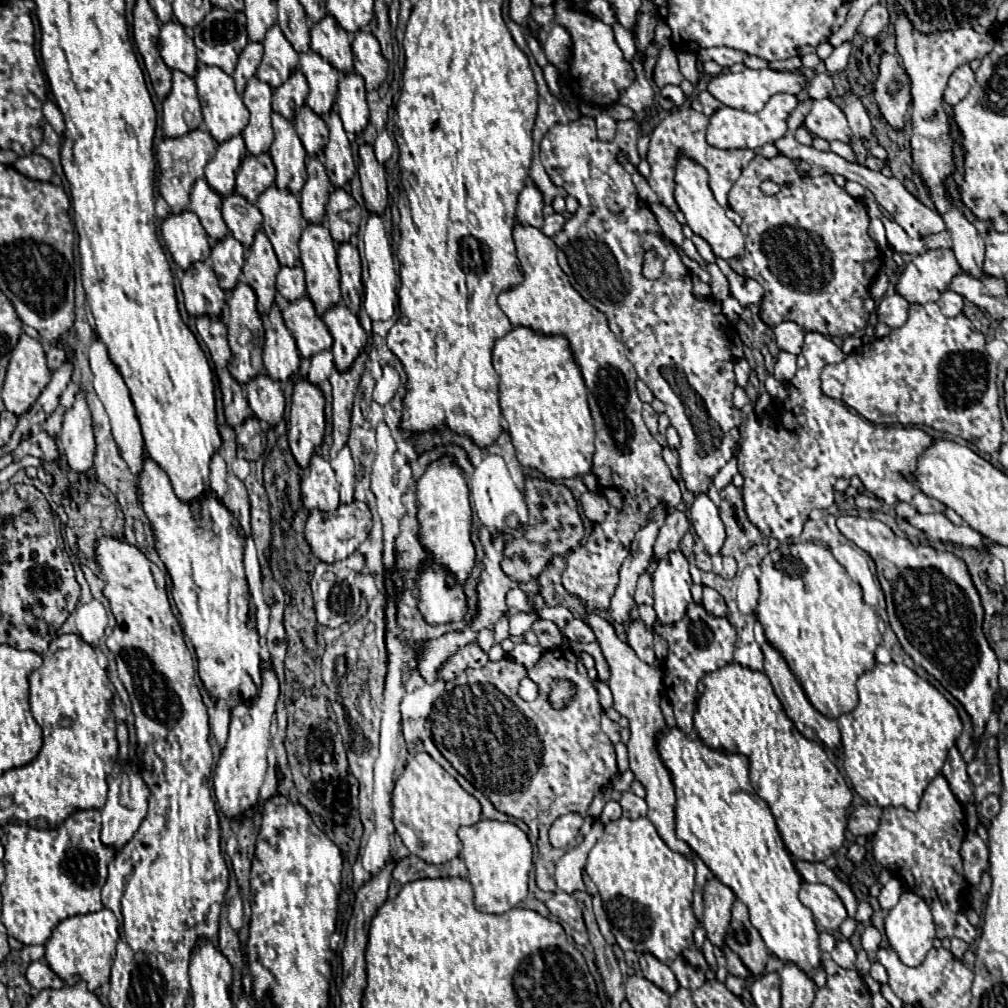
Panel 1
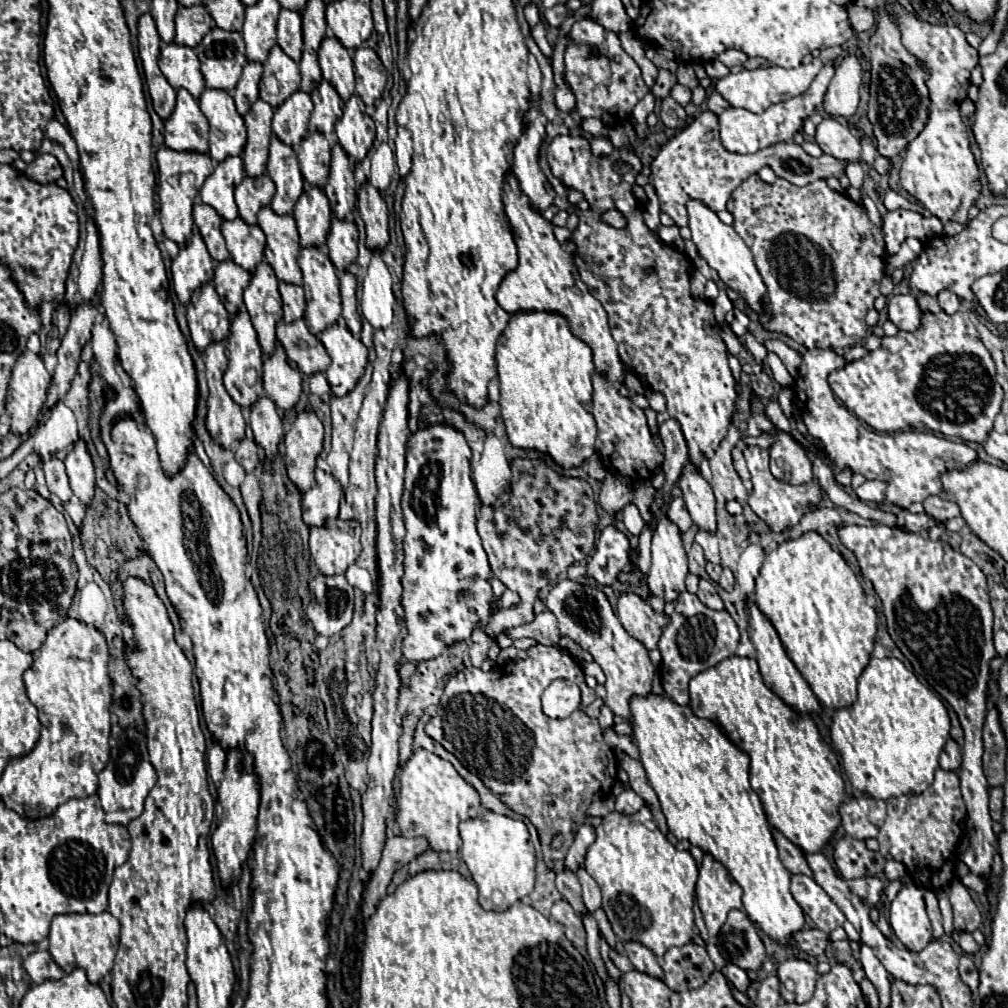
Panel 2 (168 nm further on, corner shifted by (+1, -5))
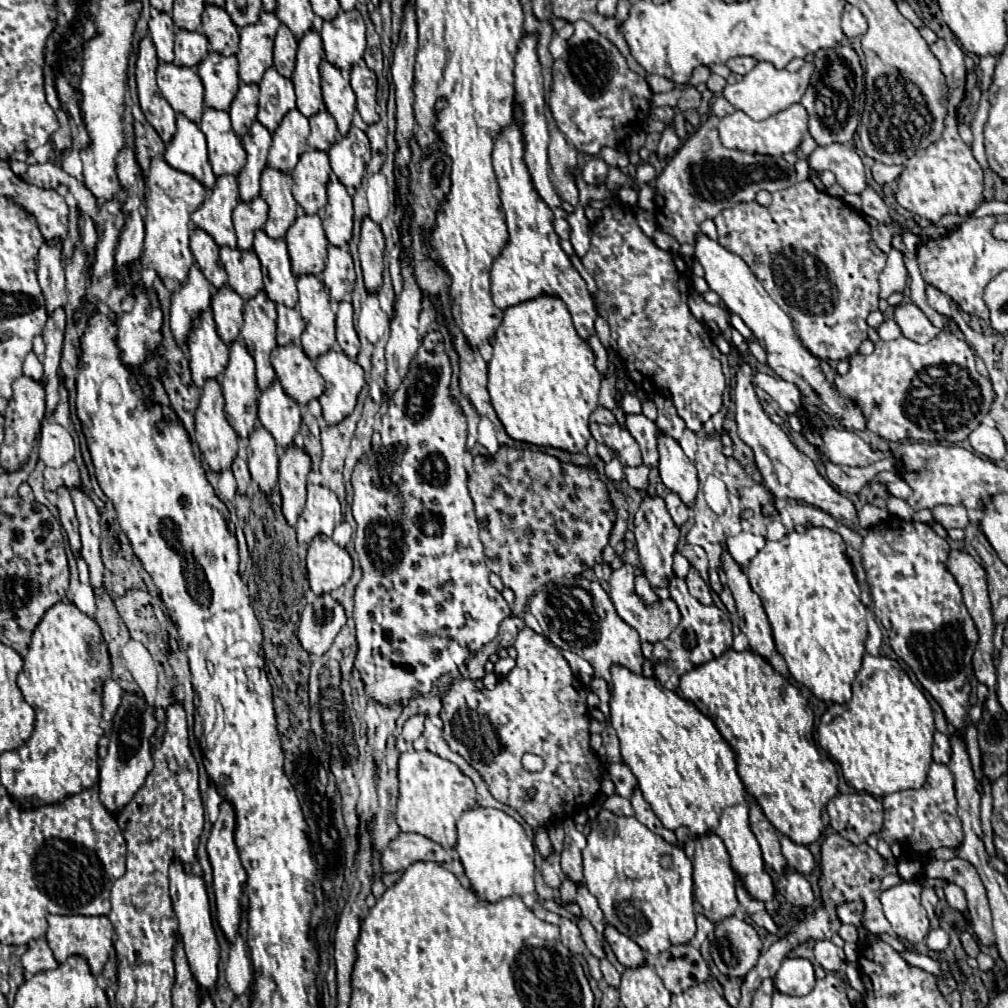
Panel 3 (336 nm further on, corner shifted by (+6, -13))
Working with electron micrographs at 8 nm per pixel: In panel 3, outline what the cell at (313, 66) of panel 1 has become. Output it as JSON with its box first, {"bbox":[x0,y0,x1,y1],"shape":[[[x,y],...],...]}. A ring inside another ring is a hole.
{"bbox":[309,108,337,152],"shape":[[[323,108],[319,114],[309,118],[309,122],[311,122],[309,146],[321,152],[329,152],[329,148],[337,142],[337,124],[333,122],[333,116]]]}

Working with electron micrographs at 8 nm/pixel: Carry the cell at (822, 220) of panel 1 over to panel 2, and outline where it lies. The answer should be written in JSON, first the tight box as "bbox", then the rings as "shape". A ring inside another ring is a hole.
{"bbox":[728,174,886,348],"shape":[[[752,174],[732,192],[728,212],[734,216],[732,228],[752,250],[754,264],[766,284],[766,308],[760,314],[760,324],[768,332],[786,334],[806,348],[846,348],[862,342],[868,334],[864,316],[880,296],[880,280],[886,266],[886,252],[874,238],[872,222],[862,204],[828,188],[826,180],[798,188],[784,178],[766,184],[758,174]]]}

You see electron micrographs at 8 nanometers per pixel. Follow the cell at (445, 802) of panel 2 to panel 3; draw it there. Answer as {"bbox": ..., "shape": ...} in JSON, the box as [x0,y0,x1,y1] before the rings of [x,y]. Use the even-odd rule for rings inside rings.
{"bbox":[395,750,477,848],"shape":[[[429,750],[403,752],[399,756],[397,778],[399,778],[399,804],[395,818],[401,832],[417,832],[445,848],[455,848],[457,820],[465,810],[477,806],[475,800],[477,792],[473,780],[465,776],[453,762]]]}

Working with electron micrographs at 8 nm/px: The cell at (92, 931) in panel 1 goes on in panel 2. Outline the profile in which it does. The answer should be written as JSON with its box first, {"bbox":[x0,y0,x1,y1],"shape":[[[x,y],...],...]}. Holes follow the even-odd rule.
{"bbox":[50,914,120,984],"shape":[[[58,914],[50,926],[50,954],[54,962],[70,974],[76,968],[86,970],[86,976],[92,984],[98,984],[106,974],[110,974],[114,956],[118,950],[118,936],[120,936],[120,922],[110,914]]]}

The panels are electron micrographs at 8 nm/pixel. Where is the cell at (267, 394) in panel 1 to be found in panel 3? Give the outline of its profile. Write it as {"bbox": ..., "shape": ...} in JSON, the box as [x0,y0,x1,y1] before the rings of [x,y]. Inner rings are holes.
{"bbox":[247,426,279,496],"shape":[[[257,426],[248,438],[247,462],[251,478],[257,482],[265,496],[271,496],[273,488],[278,485],[279,458],[273,436]]]}

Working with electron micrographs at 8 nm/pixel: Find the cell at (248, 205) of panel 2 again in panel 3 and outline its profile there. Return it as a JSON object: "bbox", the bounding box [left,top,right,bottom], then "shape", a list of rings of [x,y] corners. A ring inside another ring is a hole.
{"bbox":[233,198,267,250],"shape":[[[255,198],[253,202],[239,202],[233,210],[233,224],[237,232],[237,248],[251,250],[253,248],[253,234],[263,230],[267,222],[267,204],[263,198]]]}

